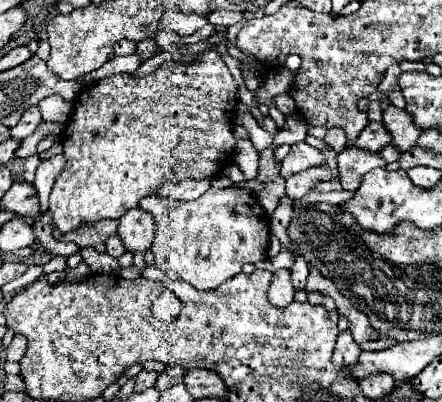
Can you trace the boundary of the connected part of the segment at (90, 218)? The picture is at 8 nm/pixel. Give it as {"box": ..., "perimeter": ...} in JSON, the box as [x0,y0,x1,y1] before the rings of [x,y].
{"box":[49,51,237,235],"perimeter":[[[203,51],[199,53],[197,59],[187,61],[187,63],[179,63],[175,59],[163,61],[153,73],[145,75],[145,77],[131,77],[129,73],[119,73],[113,77],[105,77],[93,85],[89,85],[87,89],[81,89],[81,93],[75,99],[75,109],[71,119],[65,125],[65,133],[63,133],[63,155],[65,155],[65,169],[61,171],[61,175],[57,177],[51,195],[49,195],[49,213],[53,219],[53,225],[59,229],[61,235],[69,233],[69,231],[77,231],[83,225],[93,225],[97,221],[103,219],[121,219],[121,215],[127,209],[133,209],[139,205],[139,201],[147,195],[159,195],[159,191],[167,181],[179,183],[183,179],[201,179],[201,177],[213,177],[221,171],[221,167],[225,167],[227,161],[231,161],[233,149],[235,149],[235,137],[233,137],[233,115],[235,115],[235,107],[237,107],[237,85],[225,65],[225,61],[219,57],[217,51]]]}

